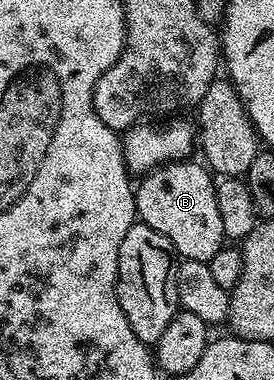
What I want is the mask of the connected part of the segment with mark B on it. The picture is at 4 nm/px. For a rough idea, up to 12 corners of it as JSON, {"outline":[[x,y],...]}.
{"outline":[[167,163],[135,188],[139,222],[180,259],[225,246],[217,180]]}

